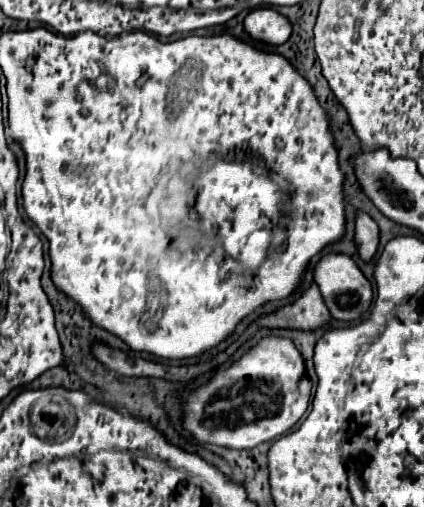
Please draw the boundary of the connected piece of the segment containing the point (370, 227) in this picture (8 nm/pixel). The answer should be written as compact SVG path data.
M360 212L356 220L356 246L358 246L360 258L364 262L370 262L378 252L378 244L380 244L378 224L368 214Z

